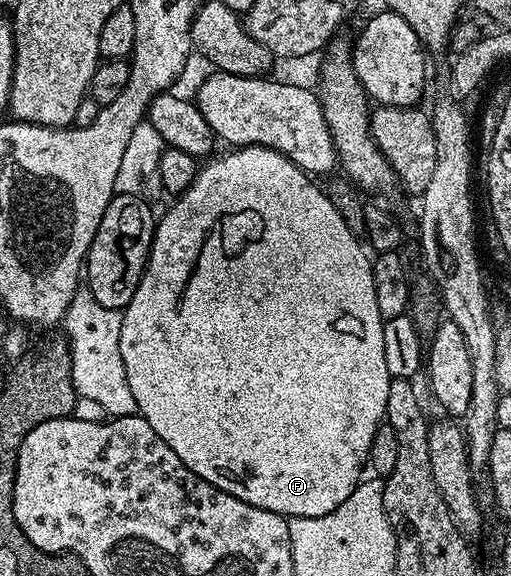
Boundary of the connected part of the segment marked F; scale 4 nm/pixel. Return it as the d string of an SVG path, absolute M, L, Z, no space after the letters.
M250 144L234 147L229 150L226 156L212 160L205 162L210 162L210 164L202 163L198 167L195 182L191 182L191 186L172 201L173 205L162 216L160 213L153 230L153 245L149 251L149 261L145 264L145 273L131 298L131 302L121 312L122 329L119 332L119 351L123 356L123 367L126 370L127 383L131 386L131 395L135 398L139 415L147 421L151 430L155 430L155 434L159 434L159 438L163 438L163 442L167 442L167 446L171 446L171 450L175 450L175 454L179 454L179 458L183 458L185 465L196 476L211 482L211 486L247 502L251 506L271 510L286 518L331 514L331 510L335 510L335 506L339 506L343 502L347 502L347 498L351 498L351 494L361 483L363 479L361 471L366 471L367 468L371 438L375 438L375 430L379 430L379 426L385 420L385 411L387 410L387 390L391 377L387 370L387 358L383 355L383 326L385 321L381 319L379 305L375 302L375 278L373 277L370 253L363 247L359 237L347 226L347 222L343 222L339 210L335 210L335 206L330 202L326 189L322 185L320 188L317 185L320 183L315 182L314 177L310 176L309 173L304 172L301 168L296 168L289 157L284 156L282 152L276 152L270 148L260 148L257 144Z

